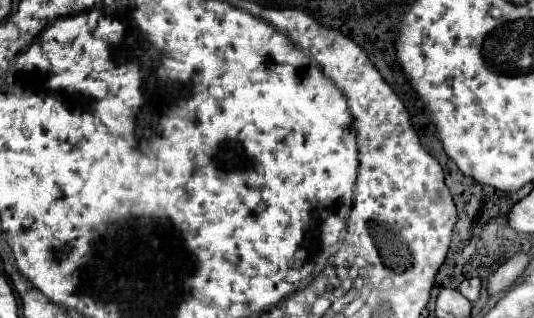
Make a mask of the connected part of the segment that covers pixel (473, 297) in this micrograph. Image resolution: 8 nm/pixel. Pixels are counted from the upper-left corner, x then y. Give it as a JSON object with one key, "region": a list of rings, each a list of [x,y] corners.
{"region":[[[468,278],[468,280],[464,280],[464,282],[458,286],[458,292],[460,292],[464,298],[468,298],[470,302],[476,302],[476,300],[478,300],[480,290],[482,290],[480,278]]]}

